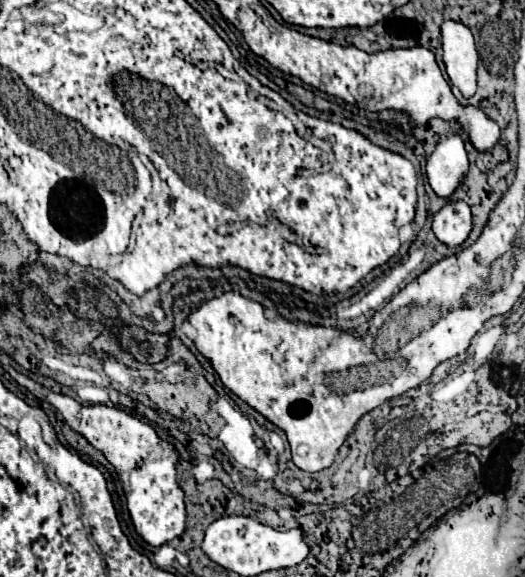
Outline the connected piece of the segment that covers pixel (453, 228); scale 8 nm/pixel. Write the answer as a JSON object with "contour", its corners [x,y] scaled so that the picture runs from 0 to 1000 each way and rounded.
{"contour":[[[882,347],[851,350],[825,374],[825,402],[851,426],[874,426],[897,402],[897,364]]]}

